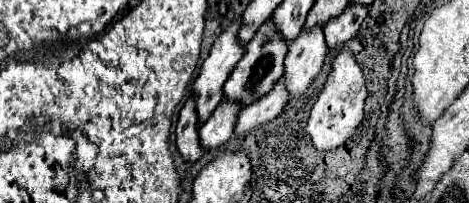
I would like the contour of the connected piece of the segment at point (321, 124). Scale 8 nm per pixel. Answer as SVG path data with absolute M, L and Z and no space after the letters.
M341 51L339 55L333 57L331 73L327 77L327 83L325 83L323 91L319 93L317 101L313 103L309 121L305 125L305 131L309 133L311 143L317 151L337 149L353 135L355 127L363 121L365 97L367 97L367 89L365 89L361 67L357 65L351 51Z

